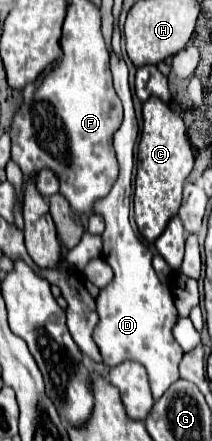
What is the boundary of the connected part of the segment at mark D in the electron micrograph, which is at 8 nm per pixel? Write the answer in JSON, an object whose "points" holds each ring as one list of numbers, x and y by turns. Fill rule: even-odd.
{"points":[[111,55,111,71,113,71,113,87,123,103,123,123,113,135,113,147,119,161,119,177,113,183,111,191,95,201,93,213,101,215,105,221,103,231,103,257,111,265,115,277,113,281,101,289,97,297,97,313,99,313,99,325,95,327,93,339,103,355,103,363,109,367,119,365,125,359,139,361,149,375,151,393,157,401,177,379,179,371,177,365,183,357,183,349,175,341,171,327,177,319,177,309,173,305,173,297,167,285,163,285,151,265,151,251,141,243,141,239,135,235,131,223,129,223,129,195,131,195,131,173,133,173,133,149,139,133,137,117,133,111,133,99,131,89,127,83,127,65,119,61,115,55]]}

